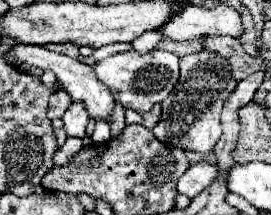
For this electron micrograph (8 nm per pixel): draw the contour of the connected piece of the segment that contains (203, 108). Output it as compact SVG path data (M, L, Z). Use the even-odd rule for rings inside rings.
M200 50L196 54L180 58L180 80L172 94L162 102L162 118L154 128L154 136L162 142L182 146L194 152L210 152L222 132L220 112L226 96L234 90L236 80L232 78L230 64L218 52Z

